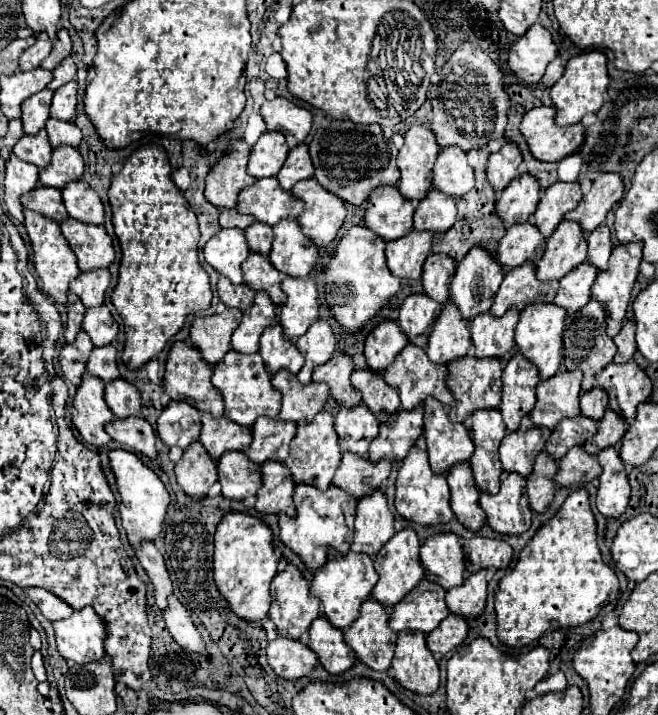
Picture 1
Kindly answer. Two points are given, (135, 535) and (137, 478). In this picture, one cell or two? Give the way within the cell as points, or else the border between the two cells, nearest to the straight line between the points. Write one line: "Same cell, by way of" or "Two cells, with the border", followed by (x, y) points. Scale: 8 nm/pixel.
Same cell, by way of (139, 507)

